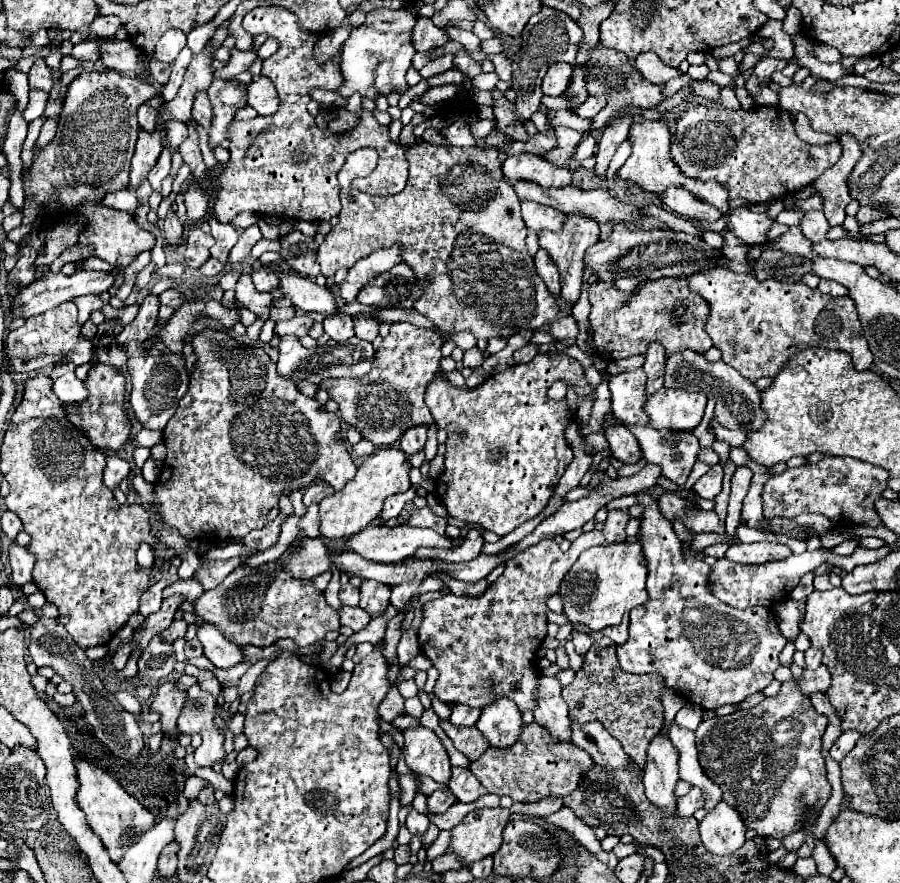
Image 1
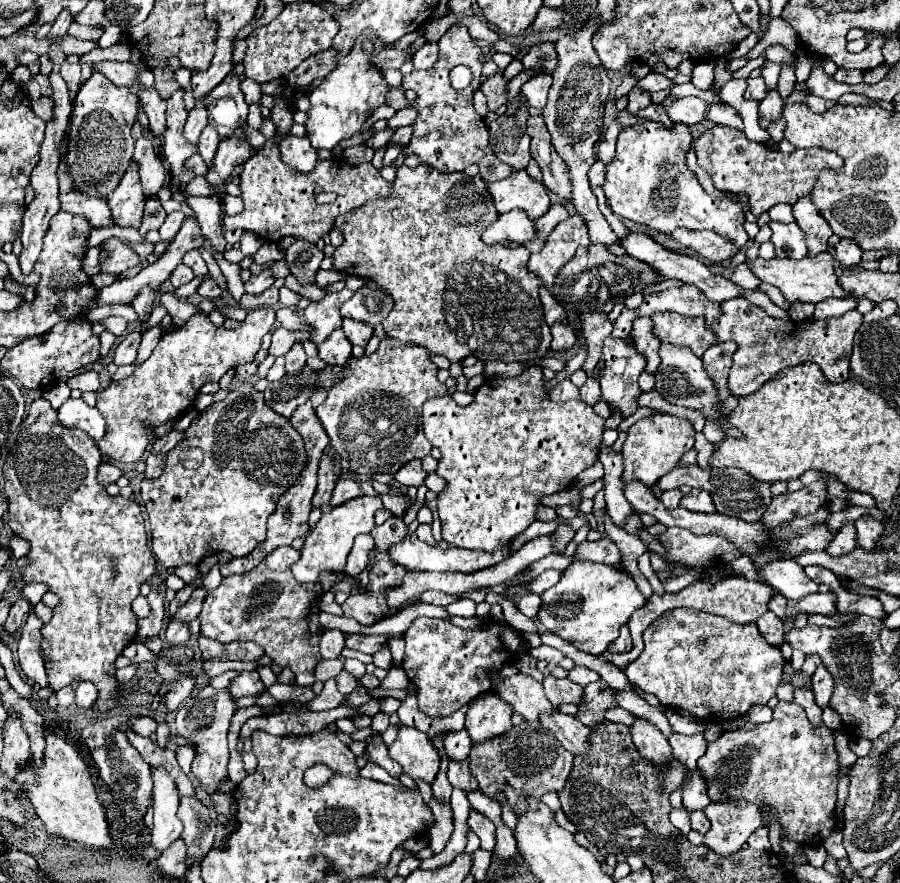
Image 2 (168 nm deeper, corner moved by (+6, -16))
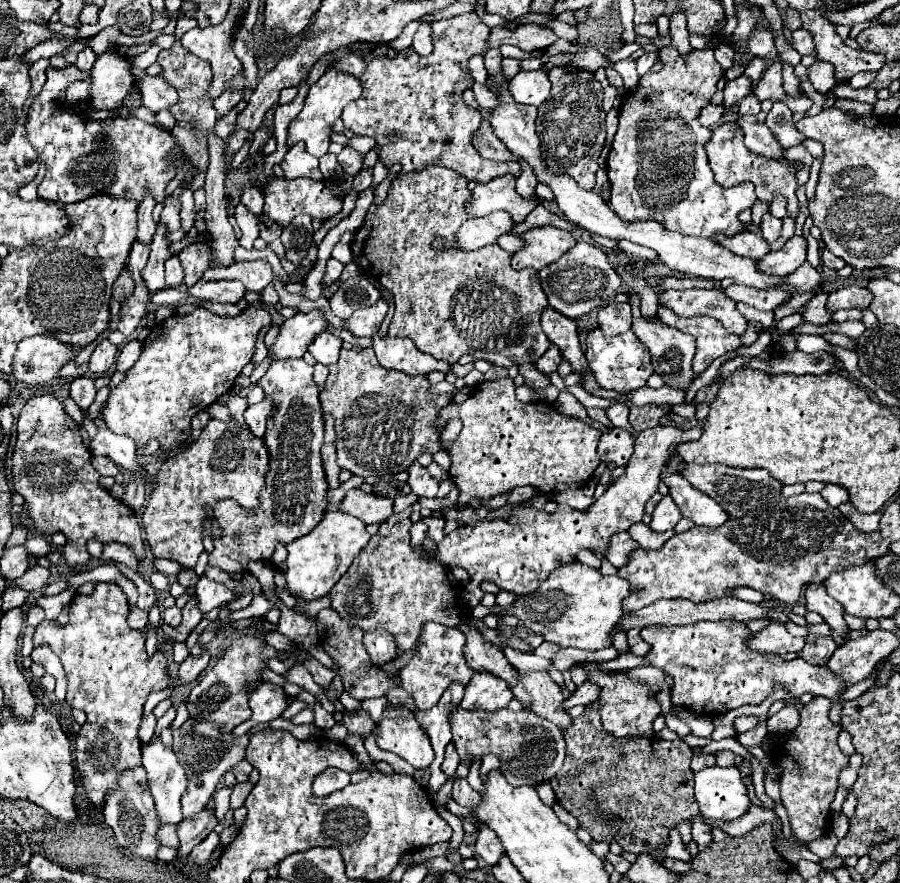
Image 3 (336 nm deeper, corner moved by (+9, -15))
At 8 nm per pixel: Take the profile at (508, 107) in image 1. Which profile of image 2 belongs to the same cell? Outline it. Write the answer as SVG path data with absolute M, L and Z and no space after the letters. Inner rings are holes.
M497 68L497 72L487 76L487 80L481 84L481 92L487 96L489 110L497 110L501 104L507 102L507 84L509 80L503 76L501 68Z

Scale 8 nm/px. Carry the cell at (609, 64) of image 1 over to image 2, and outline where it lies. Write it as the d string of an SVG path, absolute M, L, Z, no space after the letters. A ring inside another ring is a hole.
M681 98L671 104L667 100L663 100L659 106L665 108L665 112L669 114L671 120L683 122L687 126L701 124L707 118L707 104L699 98Z

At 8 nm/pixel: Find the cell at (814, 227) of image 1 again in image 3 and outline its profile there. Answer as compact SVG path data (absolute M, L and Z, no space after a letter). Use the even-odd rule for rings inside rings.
M764 215L762 217L762 235L768 243L774 243L776 239L780 239L780 231L782 231L782 221L772 217L772 215Z

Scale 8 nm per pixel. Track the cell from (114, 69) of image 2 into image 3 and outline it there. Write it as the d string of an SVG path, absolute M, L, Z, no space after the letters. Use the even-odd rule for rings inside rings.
M142 73L140 77L134 77L142 95L142 105L150 111L168 109L172 103L176 103L178 95L170 83L166 83L162 77L152 77L148 73Z

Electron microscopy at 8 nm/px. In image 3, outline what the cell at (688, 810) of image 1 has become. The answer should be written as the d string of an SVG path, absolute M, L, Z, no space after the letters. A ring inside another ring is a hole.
M694 755L690 769L696 773L696 771L706 769L706 767L712 767L712 765L714 765L714 757L712 755Z

